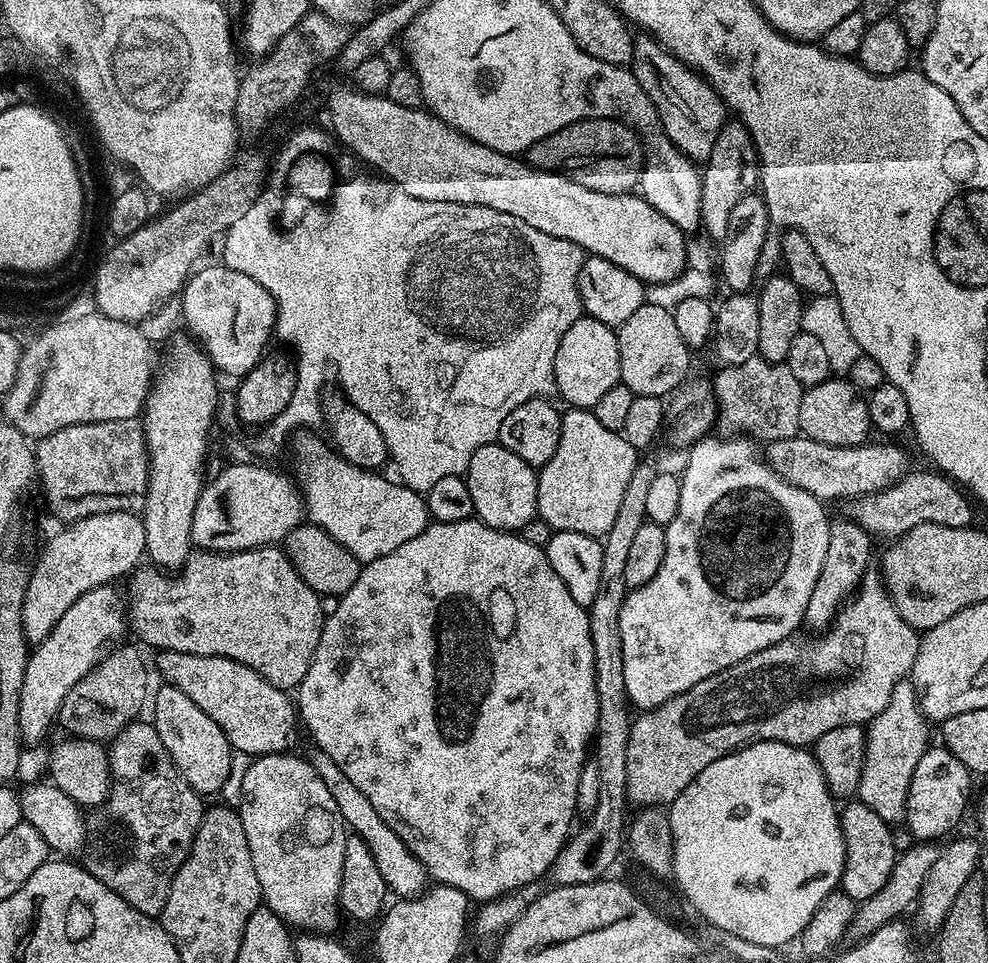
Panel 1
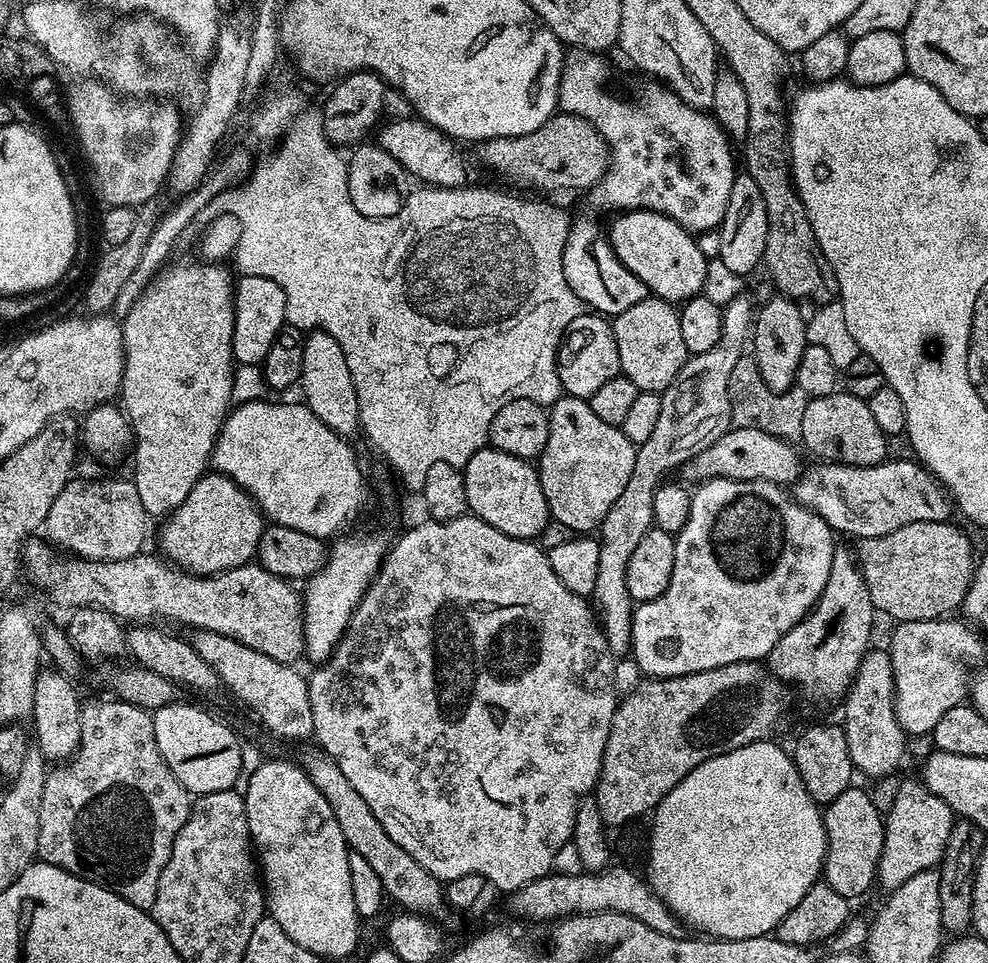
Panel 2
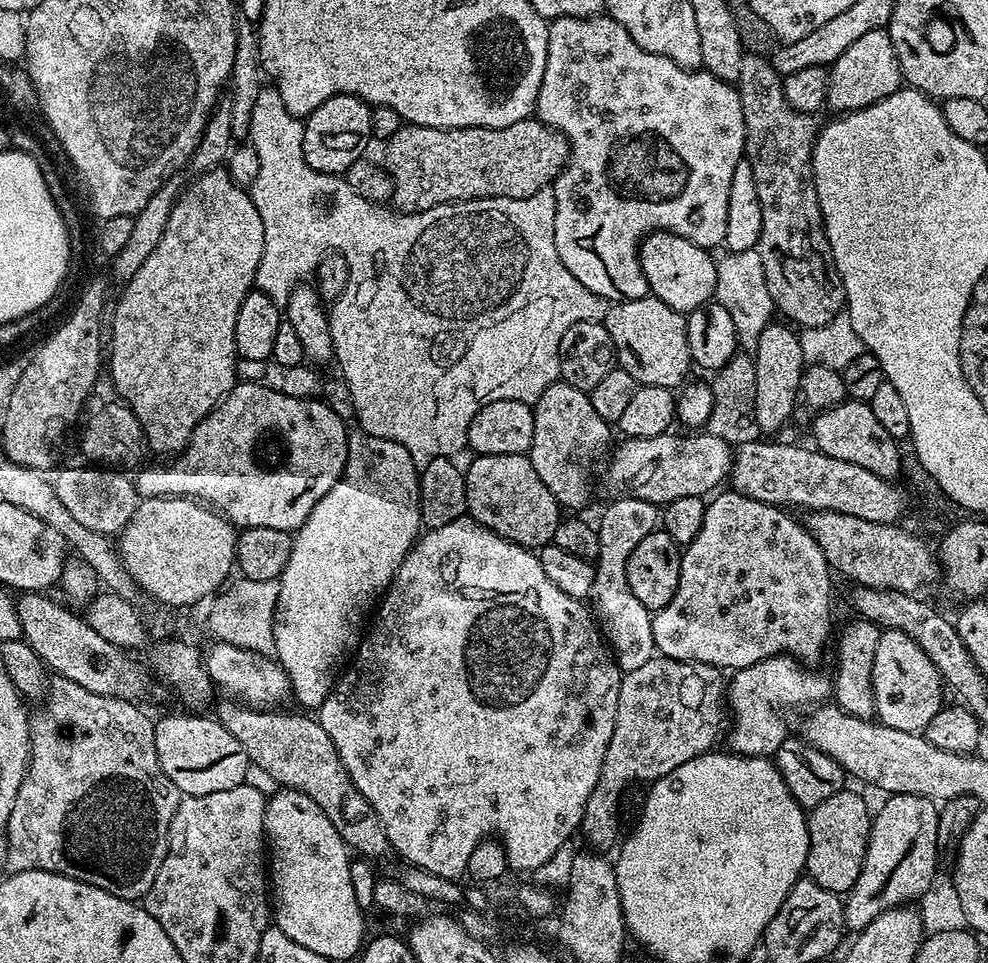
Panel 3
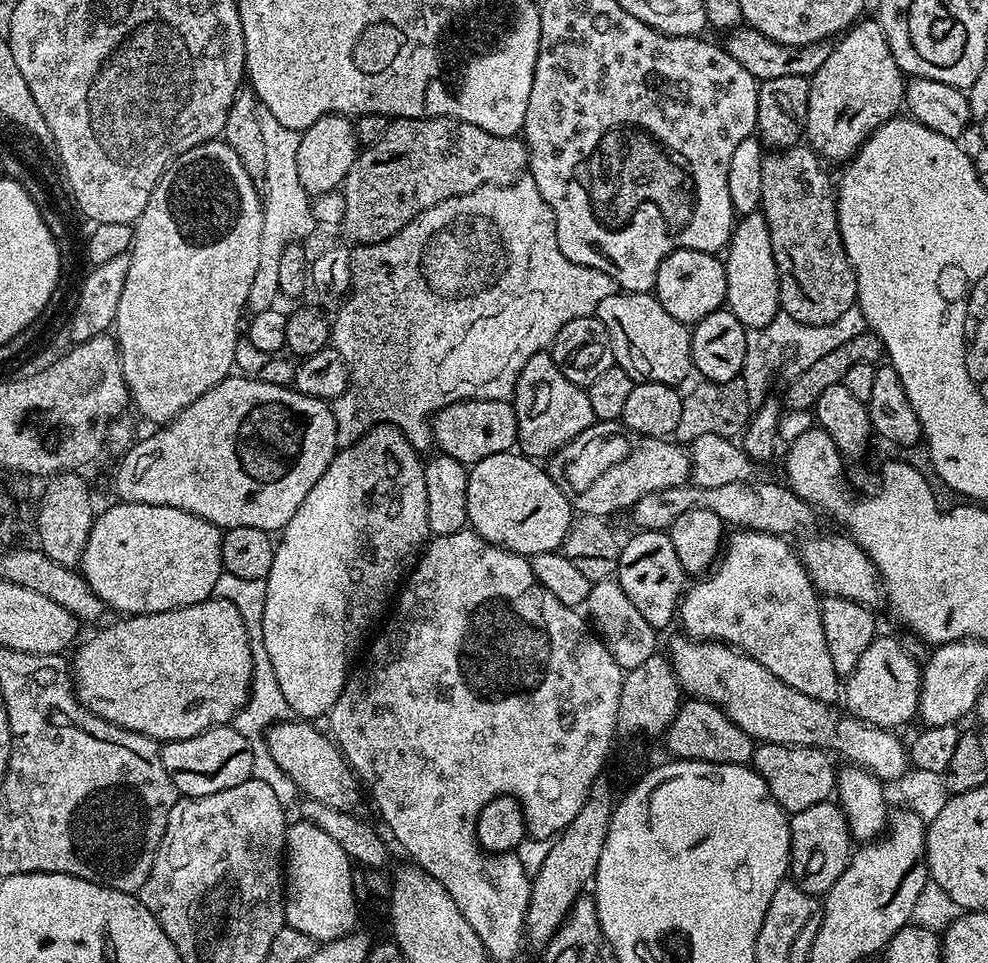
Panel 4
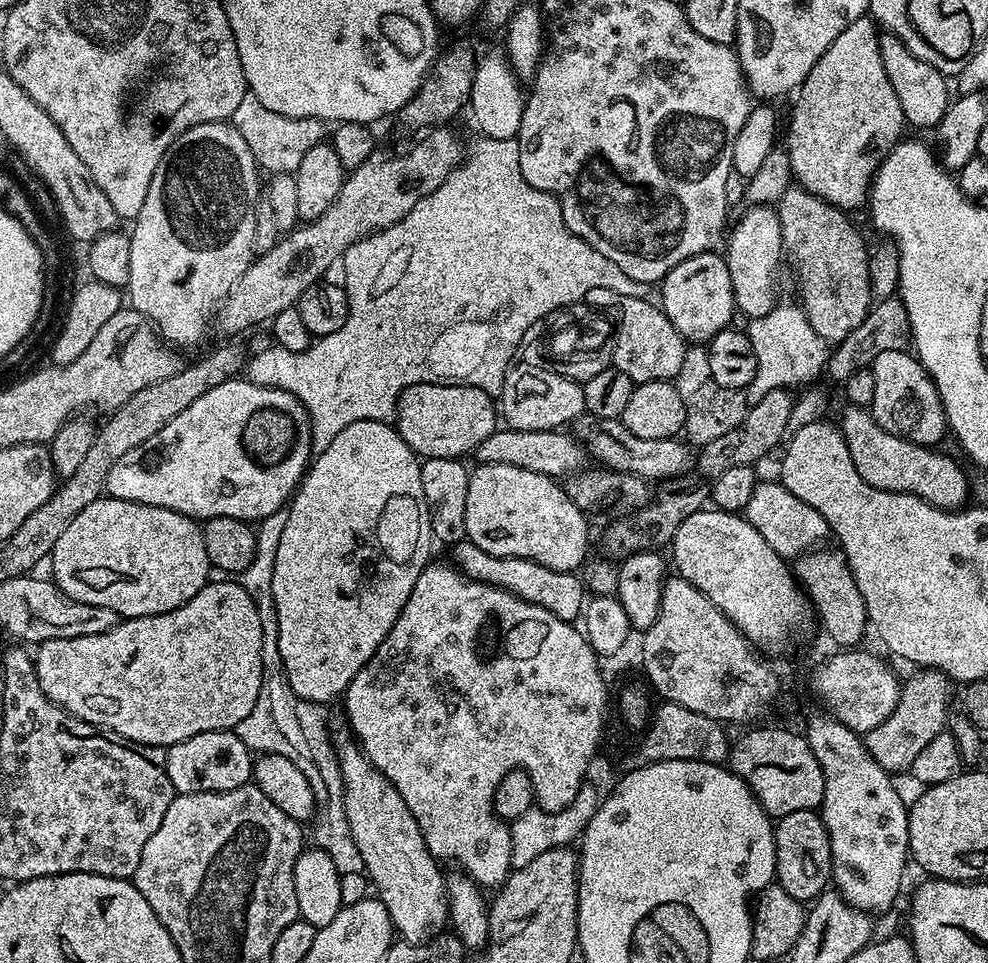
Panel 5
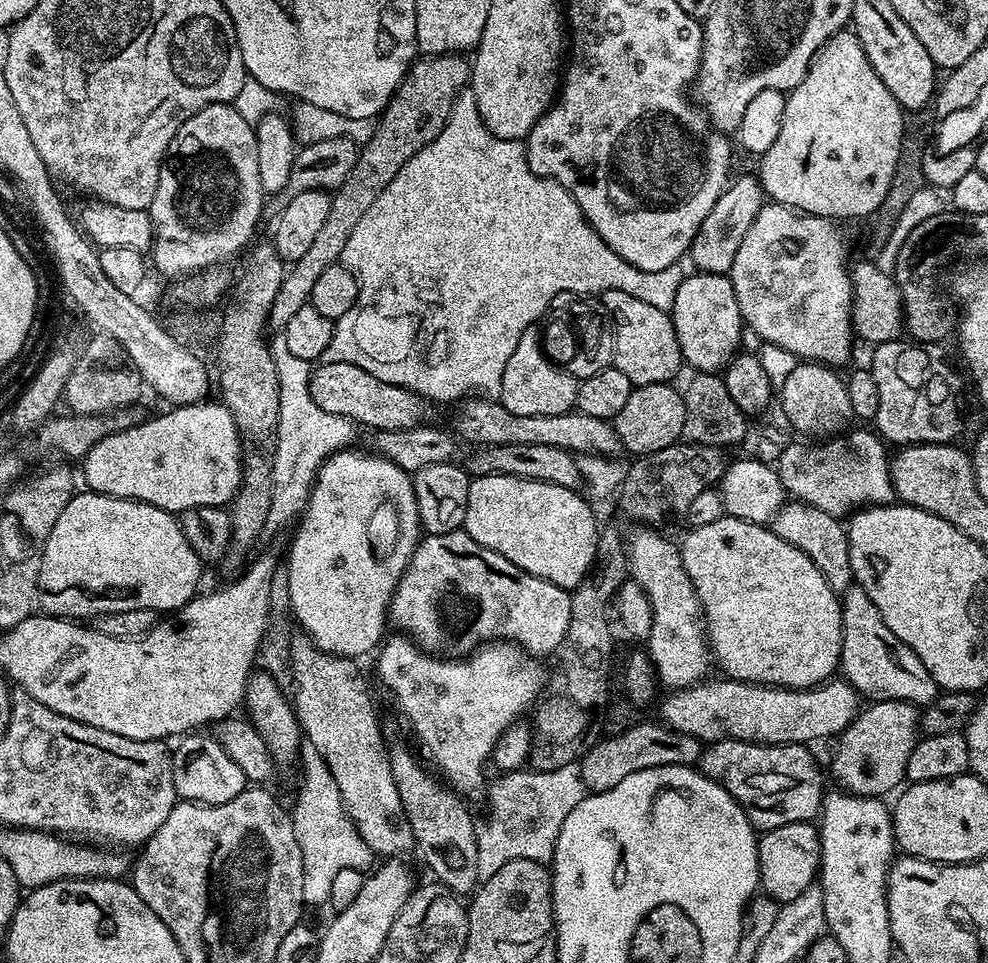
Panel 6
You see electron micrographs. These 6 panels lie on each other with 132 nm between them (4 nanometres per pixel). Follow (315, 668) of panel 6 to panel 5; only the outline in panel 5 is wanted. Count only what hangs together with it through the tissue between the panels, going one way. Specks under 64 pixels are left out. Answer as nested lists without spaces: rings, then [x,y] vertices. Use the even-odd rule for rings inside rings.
[[[341,726],[334,737],[334,753],[344,783],[344,810],[342,819],[346,831],[362,854],[364,872],[392,919],[393,929],[405,941],[420,942],[424,931],[448,920],[446,878],[440,874],[441,865],[426,846],[422,830],[410,814],[402,794],[381,772],[372,766],[359,743]]]

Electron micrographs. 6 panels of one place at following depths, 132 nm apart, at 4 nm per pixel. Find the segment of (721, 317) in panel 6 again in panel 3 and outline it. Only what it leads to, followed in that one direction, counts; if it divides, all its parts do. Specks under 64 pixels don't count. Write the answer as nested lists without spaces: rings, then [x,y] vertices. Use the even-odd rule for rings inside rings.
[[[651,232],[640,246],[640,265],[651,295],[676,312],[693,312],[698,306],[709,303],[715,297],[716,263],[713,253],[699,248],[684,236],[672,232]]]

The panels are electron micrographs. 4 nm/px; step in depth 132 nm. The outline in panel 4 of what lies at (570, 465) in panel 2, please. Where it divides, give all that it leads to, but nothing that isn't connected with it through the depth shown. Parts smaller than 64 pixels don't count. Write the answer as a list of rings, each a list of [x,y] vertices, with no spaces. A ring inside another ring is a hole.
[[[551,351],[534,354],[516,379],[516,389],[510,401],[516,415],[516,442],[519,451],[529,458],[547,458],[566,446],[586,426],[596,423],[594,409],[585,389],[579,388],[558,370]],[[541,456],[541,457],[540,457]]]

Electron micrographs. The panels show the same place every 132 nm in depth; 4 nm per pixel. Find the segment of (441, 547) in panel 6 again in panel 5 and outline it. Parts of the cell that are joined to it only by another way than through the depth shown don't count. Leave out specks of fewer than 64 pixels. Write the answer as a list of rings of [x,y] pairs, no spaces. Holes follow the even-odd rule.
[[[467,542],[455,545],[454,552],[456,552],[455,567],[469,580],[480,580],[483,584],[492,584],[495,588],[512,592],[526,602],[550,610],[550,614],[558,618],[569,622],[575,621],[585,607],[584,590],[586,592],[586,588],[579,575],[550,570],[533,560],[523,560],[513,556],[491,556],[486,554],[486,550]]]

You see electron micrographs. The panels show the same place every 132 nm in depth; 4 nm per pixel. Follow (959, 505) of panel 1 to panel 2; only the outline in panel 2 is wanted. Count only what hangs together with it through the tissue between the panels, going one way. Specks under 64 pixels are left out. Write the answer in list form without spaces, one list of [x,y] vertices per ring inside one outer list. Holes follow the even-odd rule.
[[[889,458],[883,464],[869,468],[816,462],[813,468],[805,467],[795,480],[795,503],[811,512],[817,512],[831,526],[833,533],[845,532],[848,536],[856,536],[855,538],[890,534],[890,530],[898,530],[902,526],[923,520],[947,521],[950,500],[945,489],[927,468],[915,459],[912,460]]]

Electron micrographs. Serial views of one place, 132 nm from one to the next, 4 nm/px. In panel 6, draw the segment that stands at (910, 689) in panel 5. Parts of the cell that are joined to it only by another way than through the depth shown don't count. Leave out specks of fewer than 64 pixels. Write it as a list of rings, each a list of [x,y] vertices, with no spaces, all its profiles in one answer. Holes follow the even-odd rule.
[[[878,700],[867,706],[869,708],[865,712],[864,709],[857,711],[856,717],[840,733],[838,743],[841,744],[841,748],[837,750],[836,757],[832,760],[832,776],[840,783],[837,785],[843,791],[852,792],[856,796],[884,798],[887,797],[887,792],[895,793],[905,783],[906,762],[910,762],[910,754],[918,739],[921,713],[917,705],[907,704],[901,700]]]

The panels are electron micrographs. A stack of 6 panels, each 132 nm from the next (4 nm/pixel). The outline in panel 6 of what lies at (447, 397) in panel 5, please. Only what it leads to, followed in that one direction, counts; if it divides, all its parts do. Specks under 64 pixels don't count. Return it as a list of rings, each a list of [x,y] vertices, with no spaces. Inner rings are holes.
[[[328,362],[325,365],[317,376],[315,373],[308,381],[310,394],[322,411],[344,415],[357,425],[365,424],[376,432],[418,428],[425,423],[424,415],[427,414],[429,405],[423,396],[397,384],[382,382],[374,378],[374,374],[362,370],[362,366],[339,362]]]

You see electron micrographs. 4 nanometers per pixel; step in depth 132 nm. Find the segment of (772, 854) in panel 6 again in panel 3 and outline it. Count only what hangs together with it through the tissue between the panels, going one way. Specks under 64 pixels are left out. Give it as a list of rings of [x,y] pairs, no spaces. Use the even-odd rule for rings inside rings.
[[[845,790],[826,798],[817,808],[807,813],[808,857],[804,863],[807,879],[818,882],[822,890],[847,894],[858,882],[862,862],[866,858],[872,816],[868,804],[856,792]]]

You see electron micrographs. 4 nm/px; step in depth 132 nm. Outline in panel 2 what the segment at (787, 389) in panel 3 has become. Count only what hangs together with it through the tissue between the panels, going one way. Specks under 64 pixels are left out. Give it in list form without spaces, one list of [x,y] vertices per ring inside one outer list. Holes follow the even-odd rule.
[[[773,295],[773,300],[768,300],[764,305],[759,305],[755,313],[755,324],[752,328],[750,355],[758,366],[758,374],[762,374],[762,382],[770,386],[770,390],[784,392],[796,383],[798,362],[802,362],[802,350],[808,345],[806,316],[800,313],[801,305],[797,301],[783,295]]]

